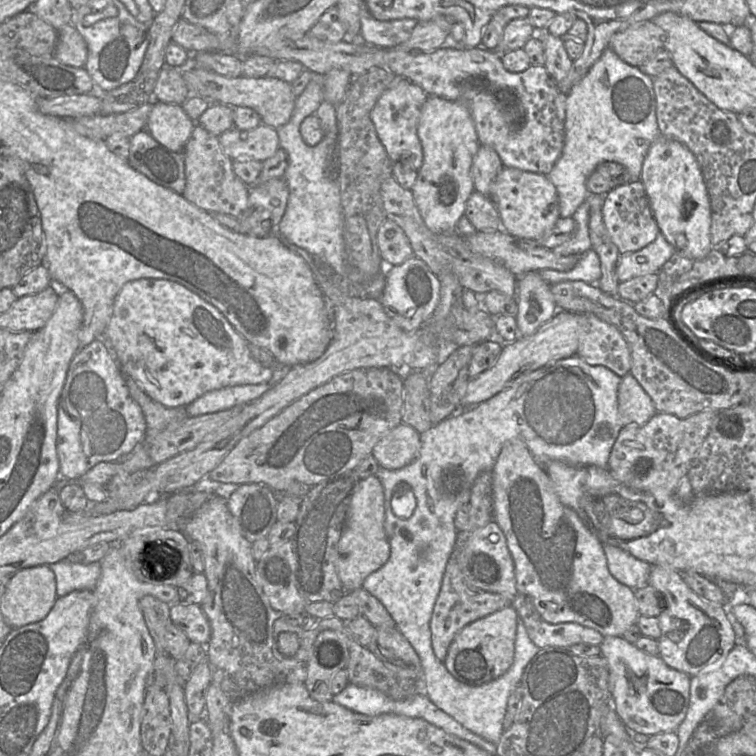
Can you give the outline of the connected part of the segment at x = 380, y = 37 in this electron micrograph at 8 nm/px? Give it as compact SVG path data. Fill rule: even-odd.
M363 5L360 13L360 40L383 49L394 48L410 38L418 23L408 18L380 21Z

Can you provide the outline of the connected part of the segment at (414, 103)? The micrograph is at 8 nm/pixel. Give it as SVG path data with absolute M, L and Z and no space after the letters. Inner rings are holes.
M398 77L383 92L370 113L378 138L390 160L401 161L413 170L419 170L423 163L423 151L417 135L417 127L427 97L428 94L421 87L404 77Z

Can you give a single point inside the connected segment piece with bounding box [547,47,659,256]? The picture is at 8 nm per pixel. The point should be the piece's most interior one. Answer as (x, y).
(610, 115)

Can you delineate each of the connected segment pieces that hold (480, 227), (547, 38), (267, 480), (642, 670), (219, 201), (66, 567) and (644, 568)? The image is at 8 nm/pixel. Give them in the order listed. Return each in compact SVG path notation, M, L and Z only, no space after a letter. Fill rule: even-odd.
M475 190L466 202L464 216L477 231L502 230L500 215L492 197Z
M546 31L542 33L544 44L544 66L552 79L559 83L569 73L573 60L568 56L562 37L554 36Z
M366 367L335 376L242 438L207 477L212 483L222 485L264 484L282 494L292 482L313 486L335 475L354 470L371 455L375 444L401 423L404 378L408 372L386 367Z
M623 636L604 637L600 649L600 655L607 660L609 666L609 687L614 710L631 735L640 733L652 736L661 732L676 731L688 710L691 677L670 668L659 655L653 656L638 649Z
M196 124L183 151L187 201L209 213L240 217L247 207L249 188L233 171L233 160L223 152L218 137Z
M64 559L48 566L55 574L58 597L75 590L93 591L101 575L100 562L80 563Z
M603 544L607 567L611 575L621 584L637 590L648 585L651 565L639 560L629 552L609 544Z

